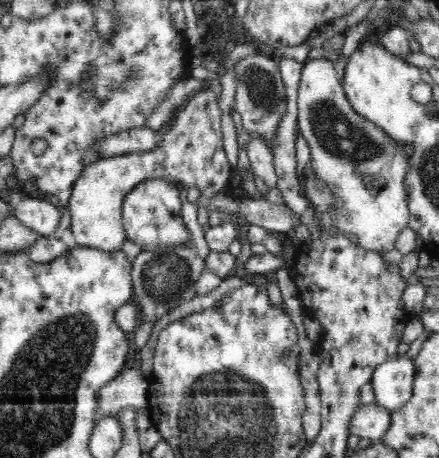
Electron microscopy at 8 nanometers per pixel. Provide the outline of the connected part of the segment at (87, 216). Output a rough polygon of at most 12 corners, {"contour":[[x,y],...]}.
{"contour":[[196,92],[146,152],[98,158],[68,200],[76,244],[116,252],[150,178],[229,191],[222,110]]}

